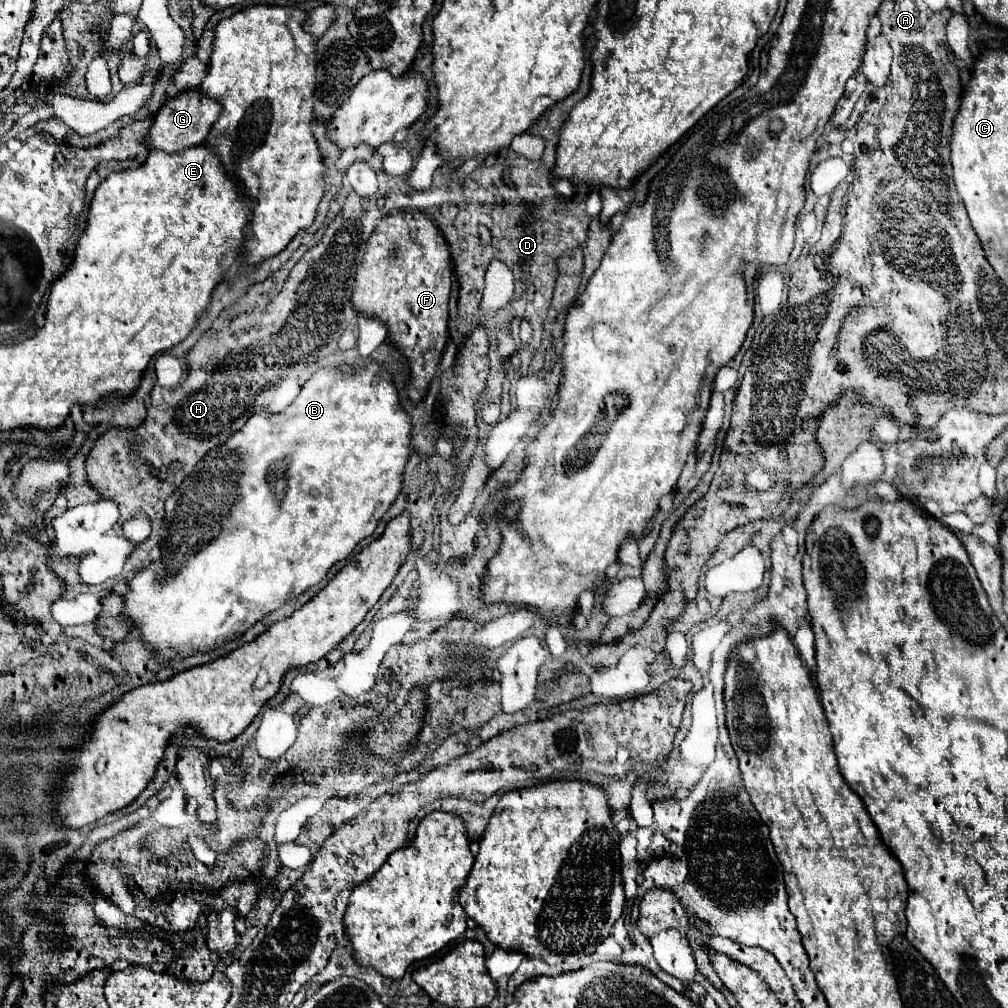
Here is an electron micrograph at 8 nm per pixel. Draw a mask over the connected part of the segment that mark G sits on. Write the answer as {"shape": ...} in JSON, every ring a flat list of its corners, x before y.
{"shape":[[184,91,184,93,168,99,160,107,160,111,156,113,154,123,148,129,142,143,148,149,160,149,166,153,176,153,176,151,200,145,206,139,212,123,218,119,218,115,220,115,220,105,214,99,208,99,202,93,198,95,198,91]]}

